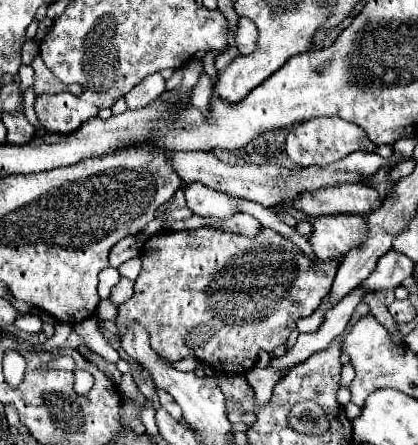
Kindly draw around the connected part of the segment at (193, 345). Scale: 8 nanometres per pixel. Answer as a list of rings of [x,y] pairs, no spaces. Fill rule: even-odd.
[[[209,227],[195,231],[159,231],[149,237],[141,249],[143,269],[135,279],[131,301],[119,305],[117,327],[123,333],[129,321],[139,321],[151,335],[153,351],[169,363],[195,357],[209,363],[221,373],[245,375],[257,361],[257,353],[265,349],[273,353],[287,341],[295,323],[311,315],[331,289],[339,261],[311,261],[295,243],[279,233],[265,229],[259,237],[239,237],[237,233],[221,233]]]

